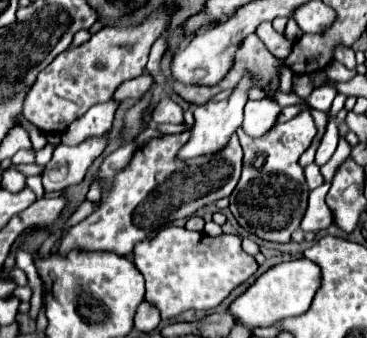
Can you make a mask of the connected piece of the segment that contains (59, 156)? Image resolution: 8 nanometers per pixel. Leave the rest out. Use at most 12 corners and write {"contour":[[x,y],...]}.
{"contour":[[106,137],[58,145],[44,169],[50,193],[80,183]]}

